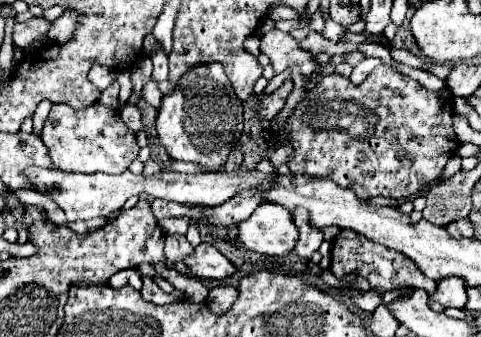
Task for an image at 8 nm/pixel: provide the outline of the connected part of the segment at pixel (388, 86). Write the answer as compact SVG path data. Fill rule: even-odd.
M379 65L377 69L373 69L367 79L361 83L361 85L353 85L349 79L341 77L341 75L327 75L323 77L315 87L311 87L303 99L297 103L297 107L291 111L291 115L281 123L277 125L277 129L273 131L273 127L267 127L267 131L271 133L271 143L275 145L281 145L281 143L287 143L293 147L293 153L291 157L287 159L287 165L291 169L291 173L307 173L307 175L313 175L313 177L323 177L323 179L331 179L335 181L337 185L341 187L349 187L353 189L359 199L367 199L367 197L393 197L393 199L399 199L399 197L409 197L413 195L417 189L421 189L423 185L429 185L431 181L435 181L441 171L445 169L447 161L455 155L457 147L459 147L459 141L453 133L453 127L451 127L451 117L453 117L453 95L445 89L445 91L427 91L423 89L417 81L409 79L409 77L403 77L401 73L397 73L395 69L387 67L387 65Z

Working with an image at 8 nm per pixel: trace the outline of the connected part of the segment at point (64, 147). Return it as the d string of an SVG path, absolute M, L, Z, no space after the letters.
M101 103L87 109L53 105L45 121L45 127L41 131L41 139L49 149L49 157L53 165L61 171L119 173L119 171L125 171L139 153L135 133L125 127L117 111Z

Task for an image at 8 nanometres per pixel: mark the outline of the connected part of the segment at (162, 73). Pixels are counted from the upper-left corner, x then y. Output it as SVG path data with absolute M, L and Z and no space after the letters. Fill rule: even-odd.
M163 49L155 51L151 55L151 61L153 61L153 79L159 83L159 81L165 81L169 77L169 60L168 55L165 55Z

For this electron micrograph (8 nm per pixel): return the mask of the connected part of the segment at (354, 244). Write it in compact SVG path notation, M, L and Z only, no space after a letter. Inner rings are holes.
M339 231L335 241L333 241L333 251L331 251L331 273L337 279L343 279L345 275L357 271L361 277L365 277L371 285L373 291L385 293L385 291L393 291L399 285L407 285L405 277L417 275L419 267L415 269L407 269L407 267L415 267L415 263L411 263L411 259L407 259L407 255L399 253L399 251L391 251L389 247L383 247L381 243L371 243L369 239L363 239L363 235L355 235L355 231Z

